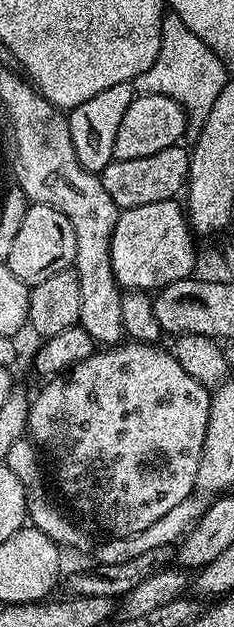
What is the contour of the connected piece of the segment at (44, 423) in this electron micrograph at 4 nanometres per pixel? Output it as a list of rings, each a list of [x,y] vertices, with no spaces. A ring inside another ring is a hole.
[[[128,339],[121,344],[93,351],[86,359],[82,359],[77,365],[72,366],[67,374],[68,381],[60,381],[64,379],[45,380],[40,394],[31,398],[27,436],[41,450],[48,449],[49,455],[53,457],[52,465],[56,468],[56,477],[60,480],[60,489],[64,492],[65,499],[78,512],[93,517],[113,538],[132,537],[138,531],[146,531],[146,527],[150,527],[150,523],[158,523],[158,519],[162,519],[162,515],[166,515],[166,511],[178,507],[178,503],[189,500],[196,488],[198,459],[202,459],[202,443],[206,439],[206,423],[210,415],[212,398],[209,390],[205,389],[202,383],[198,383],[198,379],[190,379],[190,375],[186,375],[182,363],[178,363],[178,359],[171,351],[167,348],[159,349],[160,347],[156,343]]]

